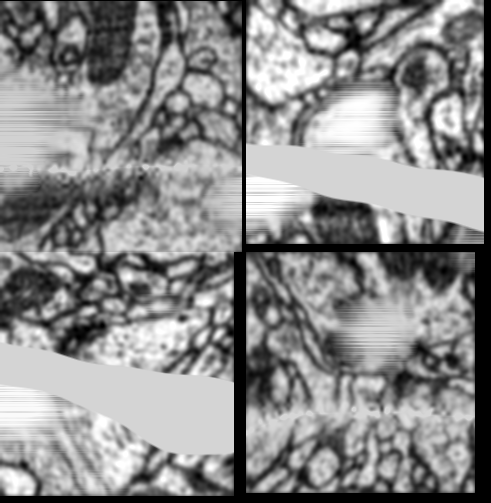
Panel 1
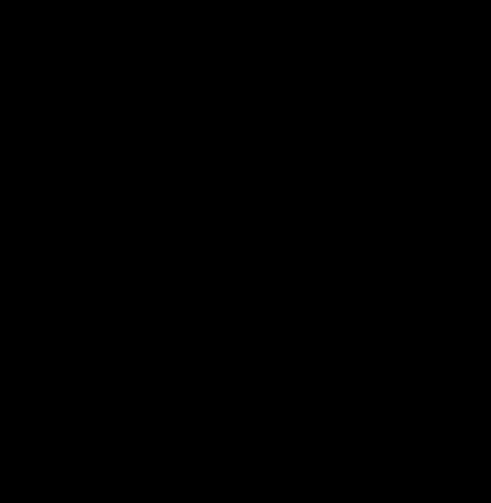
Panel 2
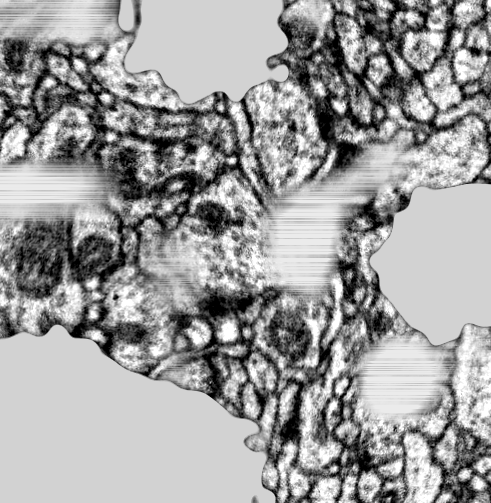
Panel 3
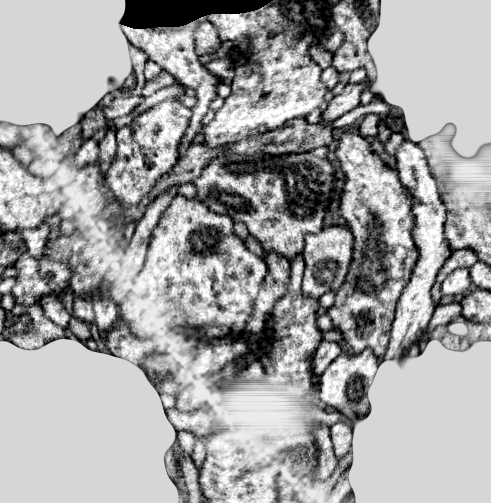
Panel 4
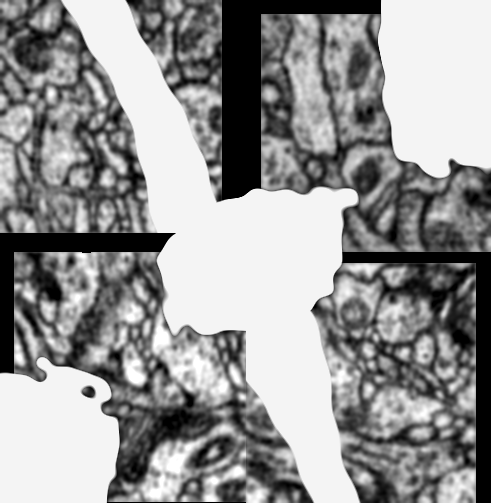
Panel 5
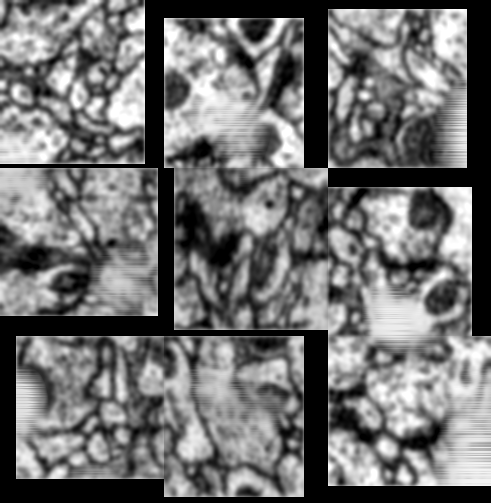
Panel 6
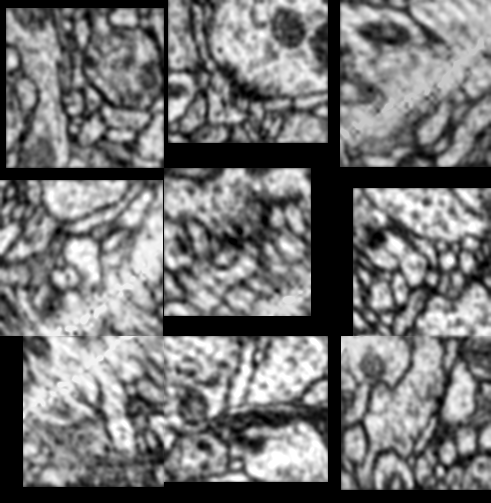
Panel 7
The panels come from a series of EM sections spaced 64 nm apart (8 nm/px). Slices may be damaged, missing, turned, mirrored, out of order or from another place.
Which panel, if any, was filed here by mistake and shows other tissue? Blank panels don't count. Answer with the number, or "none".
none

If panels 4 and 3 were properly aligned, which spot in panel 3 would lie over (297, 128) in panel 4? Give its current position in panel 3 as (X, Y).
(128, 107)

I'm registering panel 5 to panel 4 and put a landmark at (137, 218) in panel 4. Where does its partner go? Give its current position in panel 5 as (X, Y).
(282, 468)

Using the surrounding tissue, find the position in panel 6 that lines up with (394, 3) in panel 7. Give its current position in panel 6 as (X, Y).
(90, 300)

